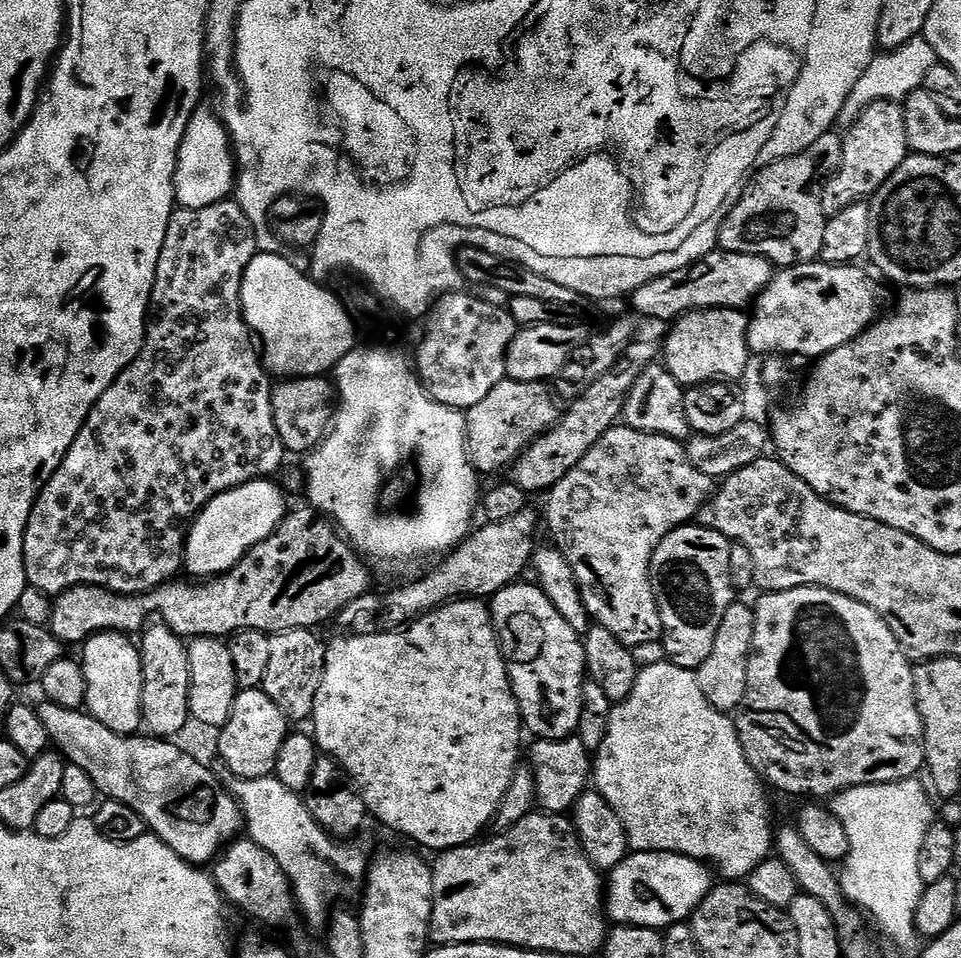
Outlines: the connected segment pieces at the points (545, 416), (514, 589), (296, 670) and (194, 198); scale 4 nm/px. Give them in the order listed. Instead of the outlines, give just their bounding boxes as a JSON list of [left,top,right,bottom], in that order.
[[466,378,562,474],[490,582,586,740],[262,628,325,721],[176,106,236,208]]

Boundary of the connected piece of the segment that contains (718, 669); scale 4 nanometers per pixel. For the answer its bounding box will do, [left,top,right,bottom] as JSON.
[698,602,755,713]

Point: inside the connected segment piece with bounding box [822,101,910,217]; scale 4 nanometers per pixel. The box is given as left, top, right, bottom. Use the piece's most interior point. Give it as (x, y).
(876, 146)

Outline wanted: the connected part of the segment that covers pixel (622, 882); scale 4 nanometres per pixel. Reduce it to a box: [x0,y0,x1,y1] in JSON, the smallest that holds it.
[606,852,714,930]

